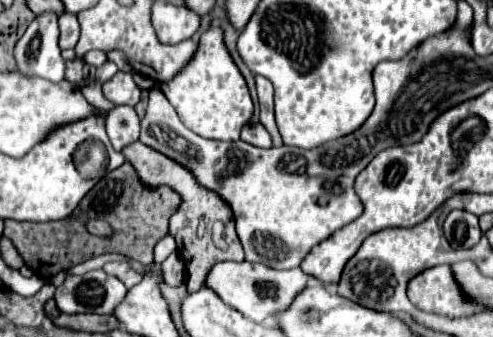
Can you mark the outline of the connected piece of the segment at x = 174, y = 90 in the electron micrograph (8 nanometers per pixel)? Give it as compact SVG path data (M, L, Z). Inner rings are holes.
M218 26L202 34L192 62L168 84L164 82L160 90L178 112L184 126L188 126L192 132L198 132L202 138L236 142L242 126L246 126L254 114L248 84L224 44L224 30Z

